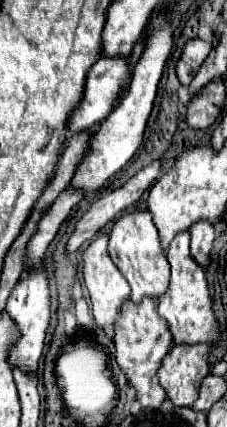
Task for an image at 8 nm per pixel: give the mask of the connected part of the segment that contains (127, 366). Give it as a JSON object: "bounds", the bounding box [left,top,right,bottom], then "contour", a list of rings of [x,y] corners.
{"bounds":[114,299,172,409],"contour":[[[144,299],[140,305],[134,305],[132,301],[124,303],[124,309],[114,325],[114,343],[116,343],[116,361],[122,371],[130,377],[134,389],[136,389],[136,399],[142,405],[142,409],[156,409],[166,401],[166,393],[158,383],[156,371],[162,365],[164,355],[172,347],[172,337],[168,331],[166,321],[156,313],[156,303],[152,299]]]}

